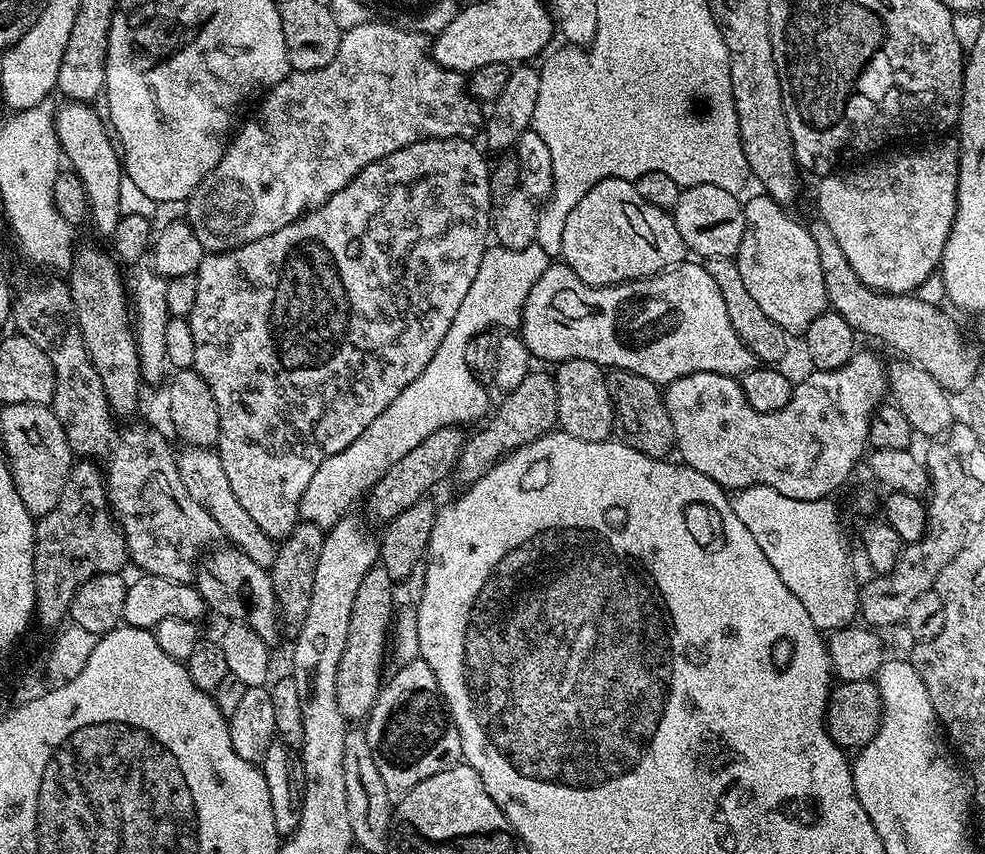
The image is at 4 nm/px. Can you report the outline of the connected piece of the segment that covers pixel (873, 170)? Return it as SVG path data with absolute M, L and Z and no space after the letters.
M948 138L937 139L940 140L937 144L924 144L921 148L914 149L913 152L900 152L897 156L881 155L879 158L869 159L872 160L869 164L864 164L861 168L852 168L849 172L836 170L831 174L824 174L819 177L820 185L816 188L816 204L820 207L820 212L818 212L819 219L824 220L826 226L830 226L830 230L834 230L834 238L838 242L842 254L846 254L850 266L855 270L858 278L867 288L875 288L878 292L912 294L919 289L916 288L919 284L926 283L931 276L934 276L937 269L939 269L942 250L946 246L946 238L950 236L954 214L956 213L956 187L958 186L958 170L960 169L959 139L944 139Z

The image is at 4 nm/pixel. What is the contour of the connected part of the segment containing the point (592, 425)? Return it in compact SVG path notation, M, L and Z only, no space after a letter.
M565 360L555 365L559 427L582 442L605 442L613 435L616 419L605 369L589 360Z

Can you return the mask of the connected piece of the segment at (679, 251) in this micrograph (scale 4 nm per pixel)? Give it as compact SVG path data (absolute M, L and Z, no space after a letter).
M611 176L605 180L600 180L582 194L582 200L578 202L566 218L566 226L562 226L562 250L560 251L563 263L582 278L591 288L604 288L608 284L625 284L627 280L641 280L643 276L658 276L661 272L667 272L669 268L681 263L685 259L686 249L682 242L682 234L678 234L678 226L675 219L669 213L662 211L658 206L650 206L642 194L638 194L635 183L631 180L619 180L617 176Z

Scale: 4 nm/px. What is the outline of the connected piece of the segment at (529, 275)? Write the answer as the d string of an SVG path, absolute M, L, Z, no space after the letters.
M536 243L522 250L492 246L485 251L474 283L470 285L466 298L462 298L462 306L458 306L454 322L446 330L446 336L422 374L418 374L418 378L414 378L406 390L402 390L402 394L398 394L398 398L394 398L394 402L390 402L390 406L370 422L368 429L346 446L346 450L326 458L326 462L318 466L310 486L306 486L306 494L302 494L300 520L303 523L325 530L332 528L353 511L352 503L371 490L391 464L410 454L410 450L430 438L430 434L440 428L468 426L471 420L485 419L489 411L488 392L468 369L468 343L479 332L495 324L519 325L526 298L549 263L546 250Z

